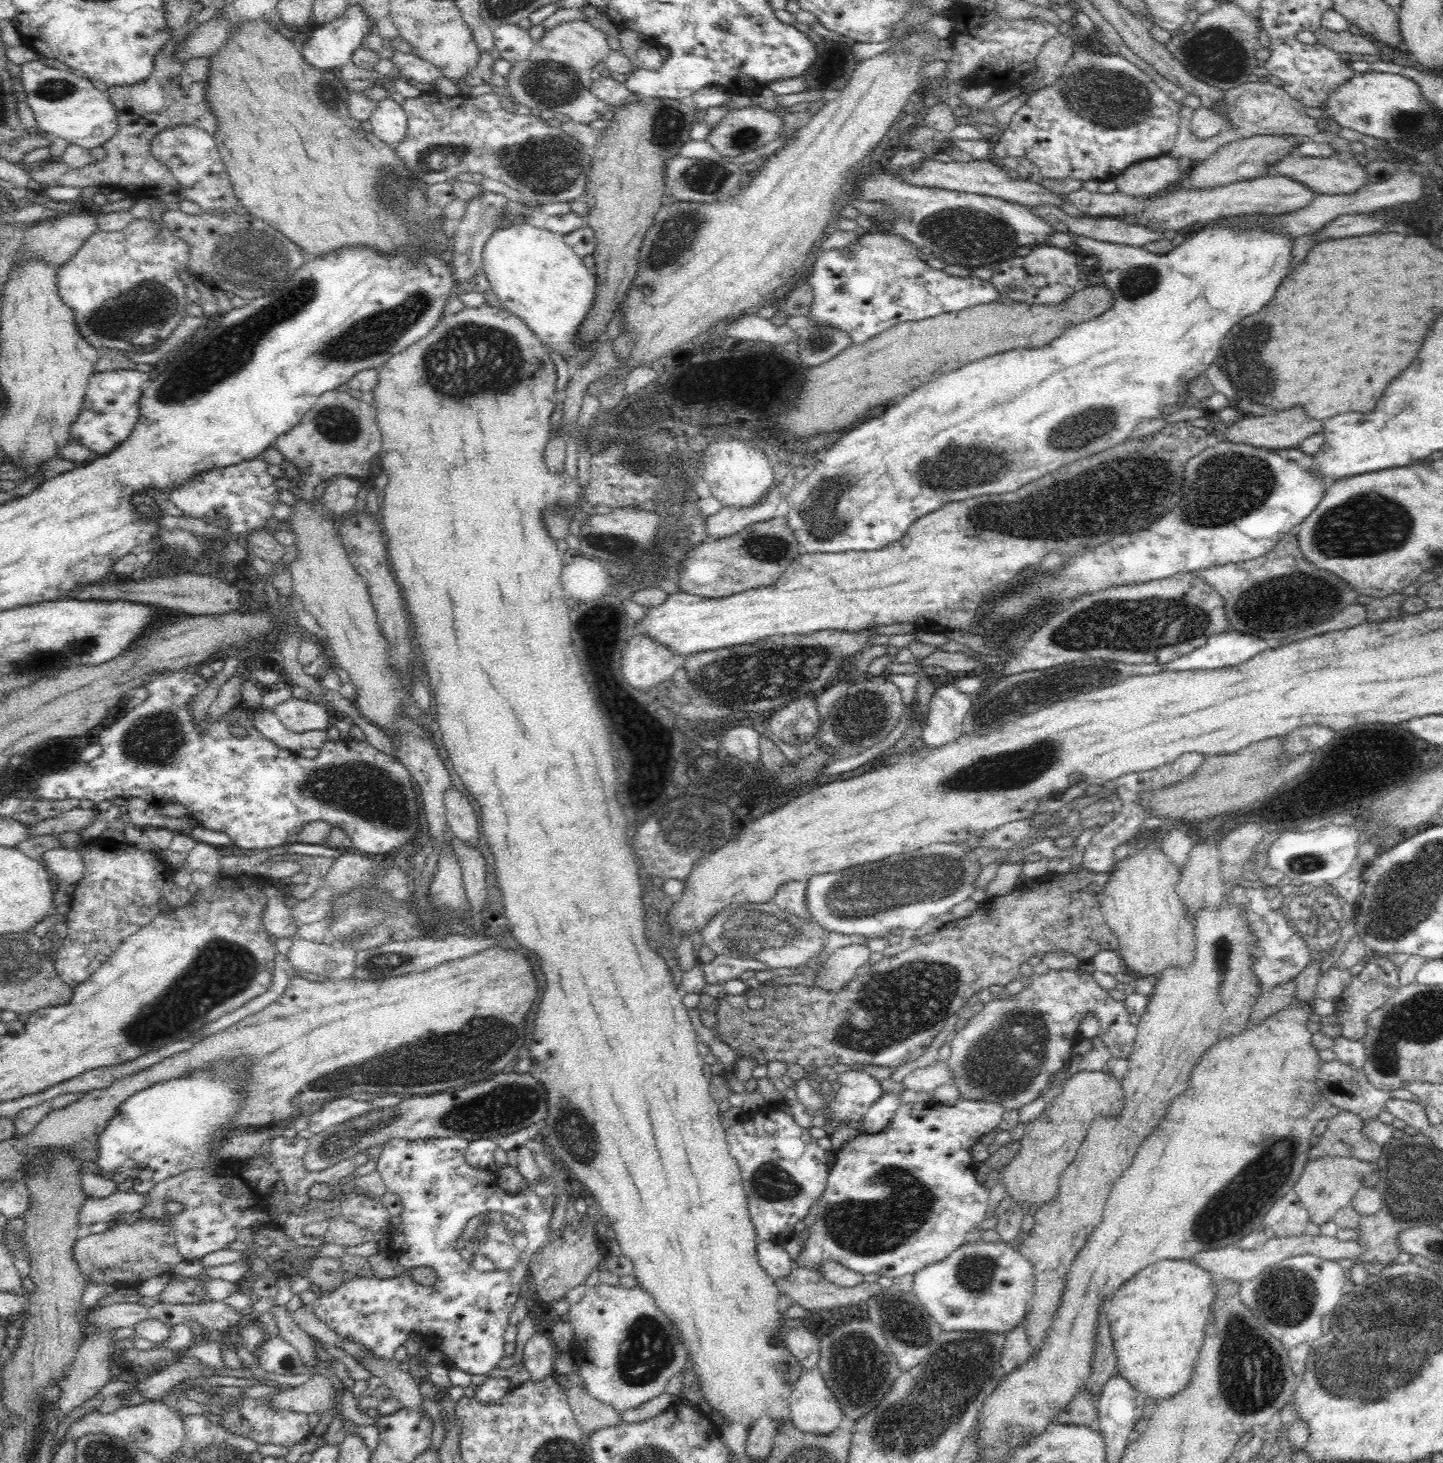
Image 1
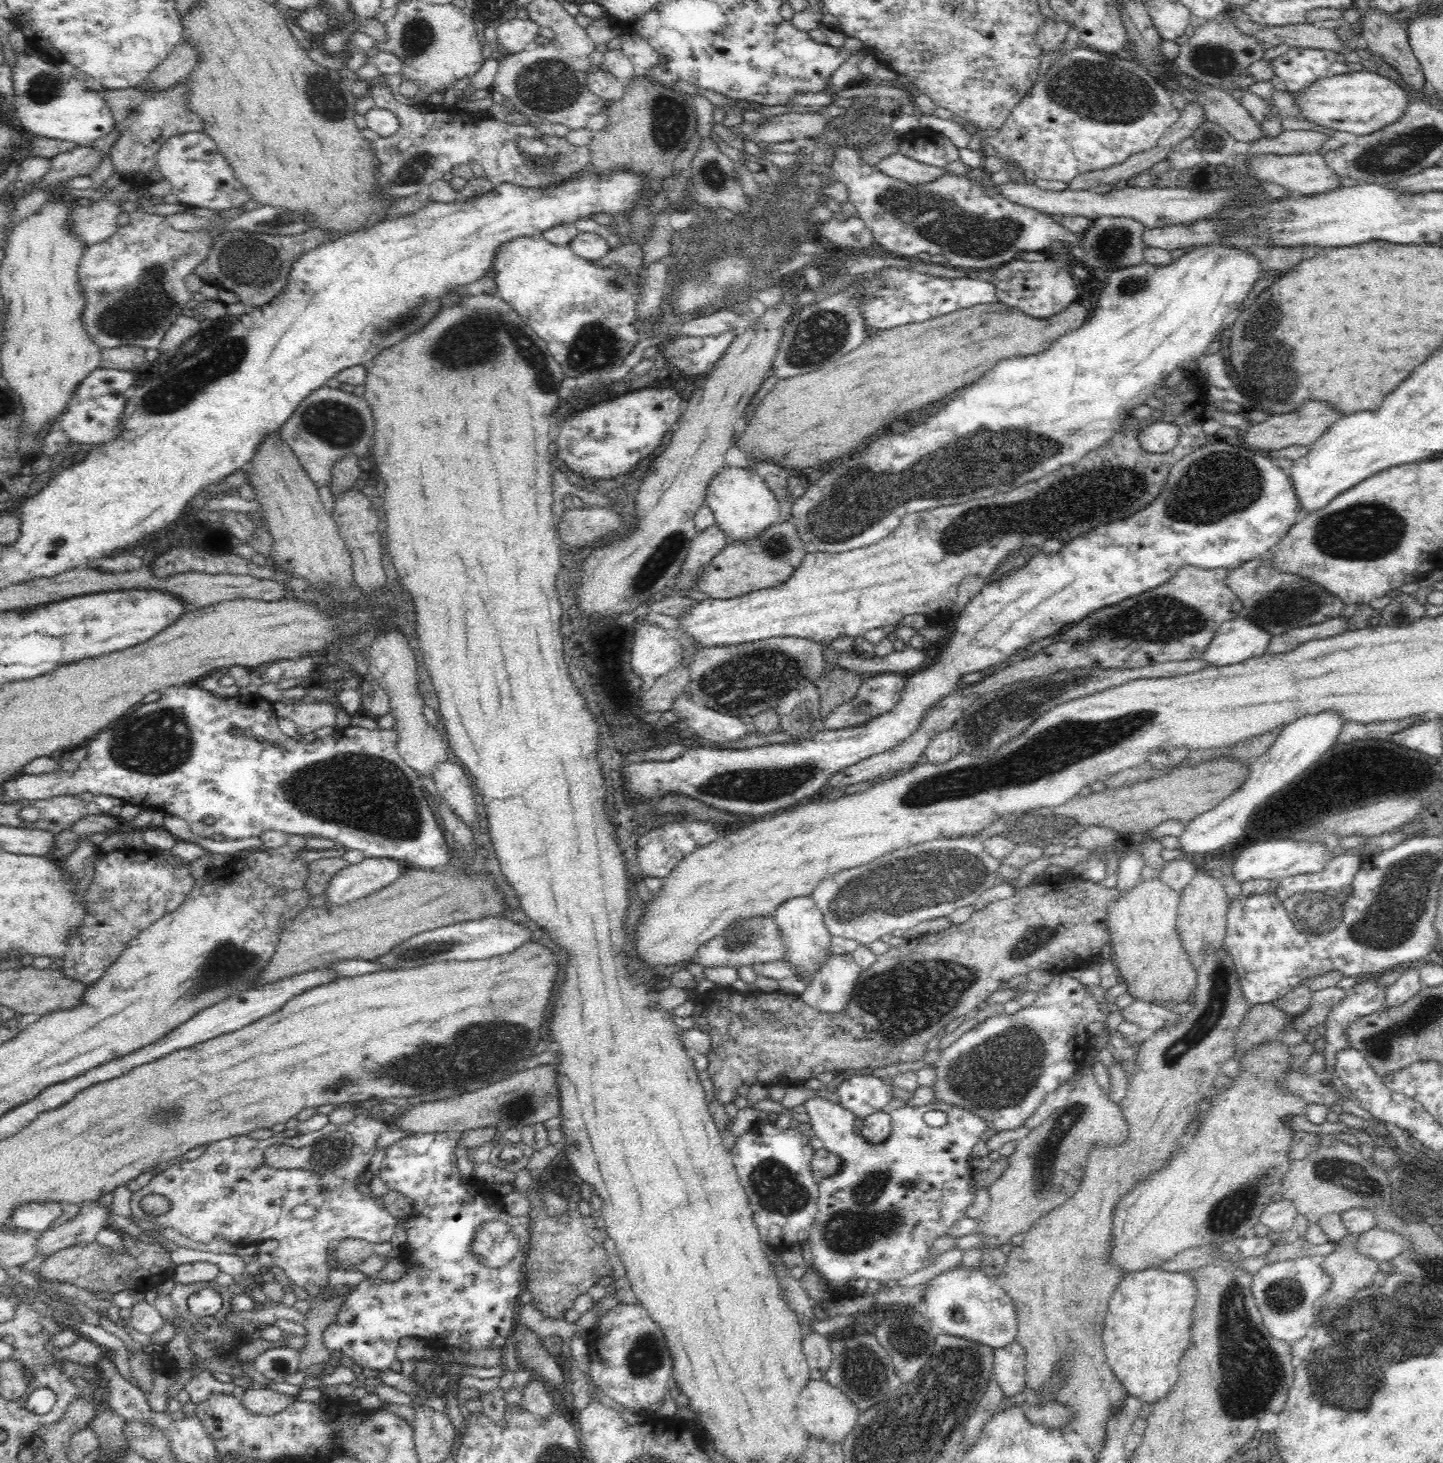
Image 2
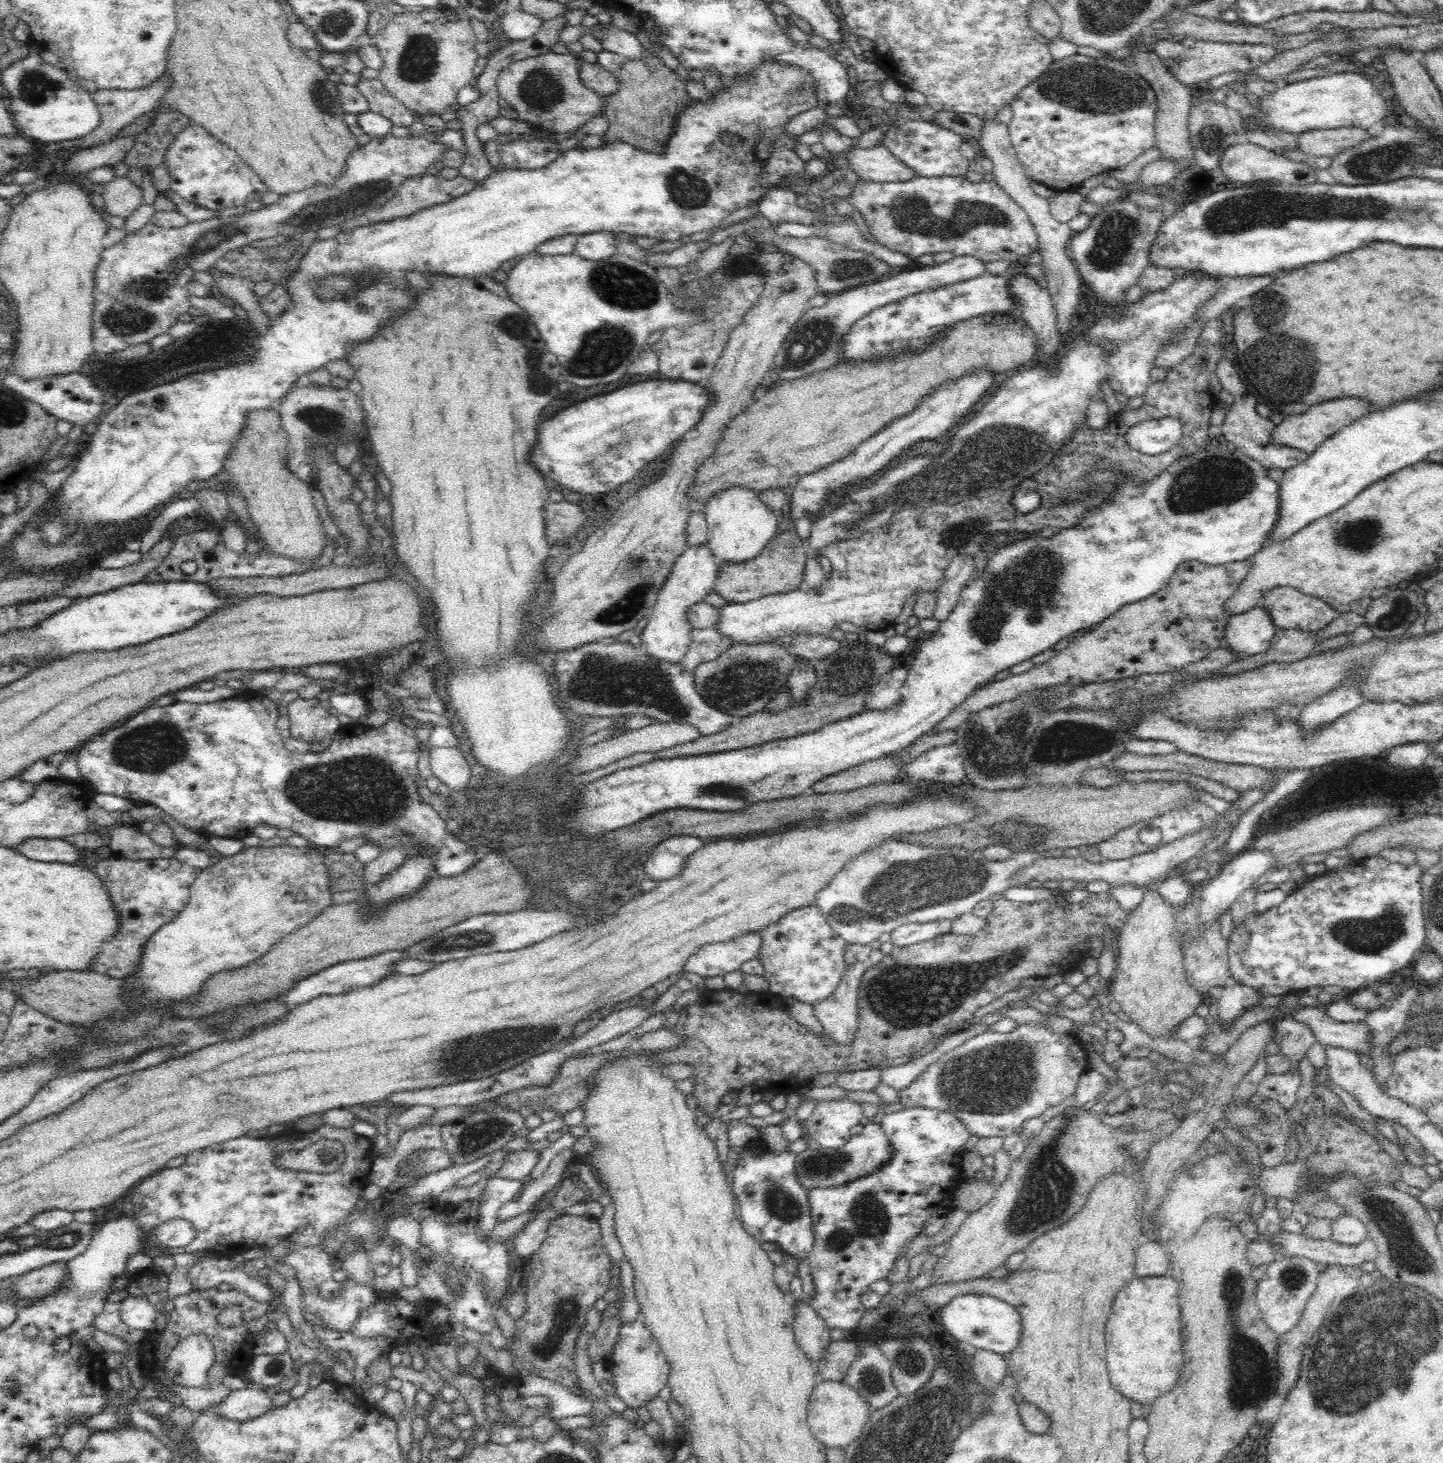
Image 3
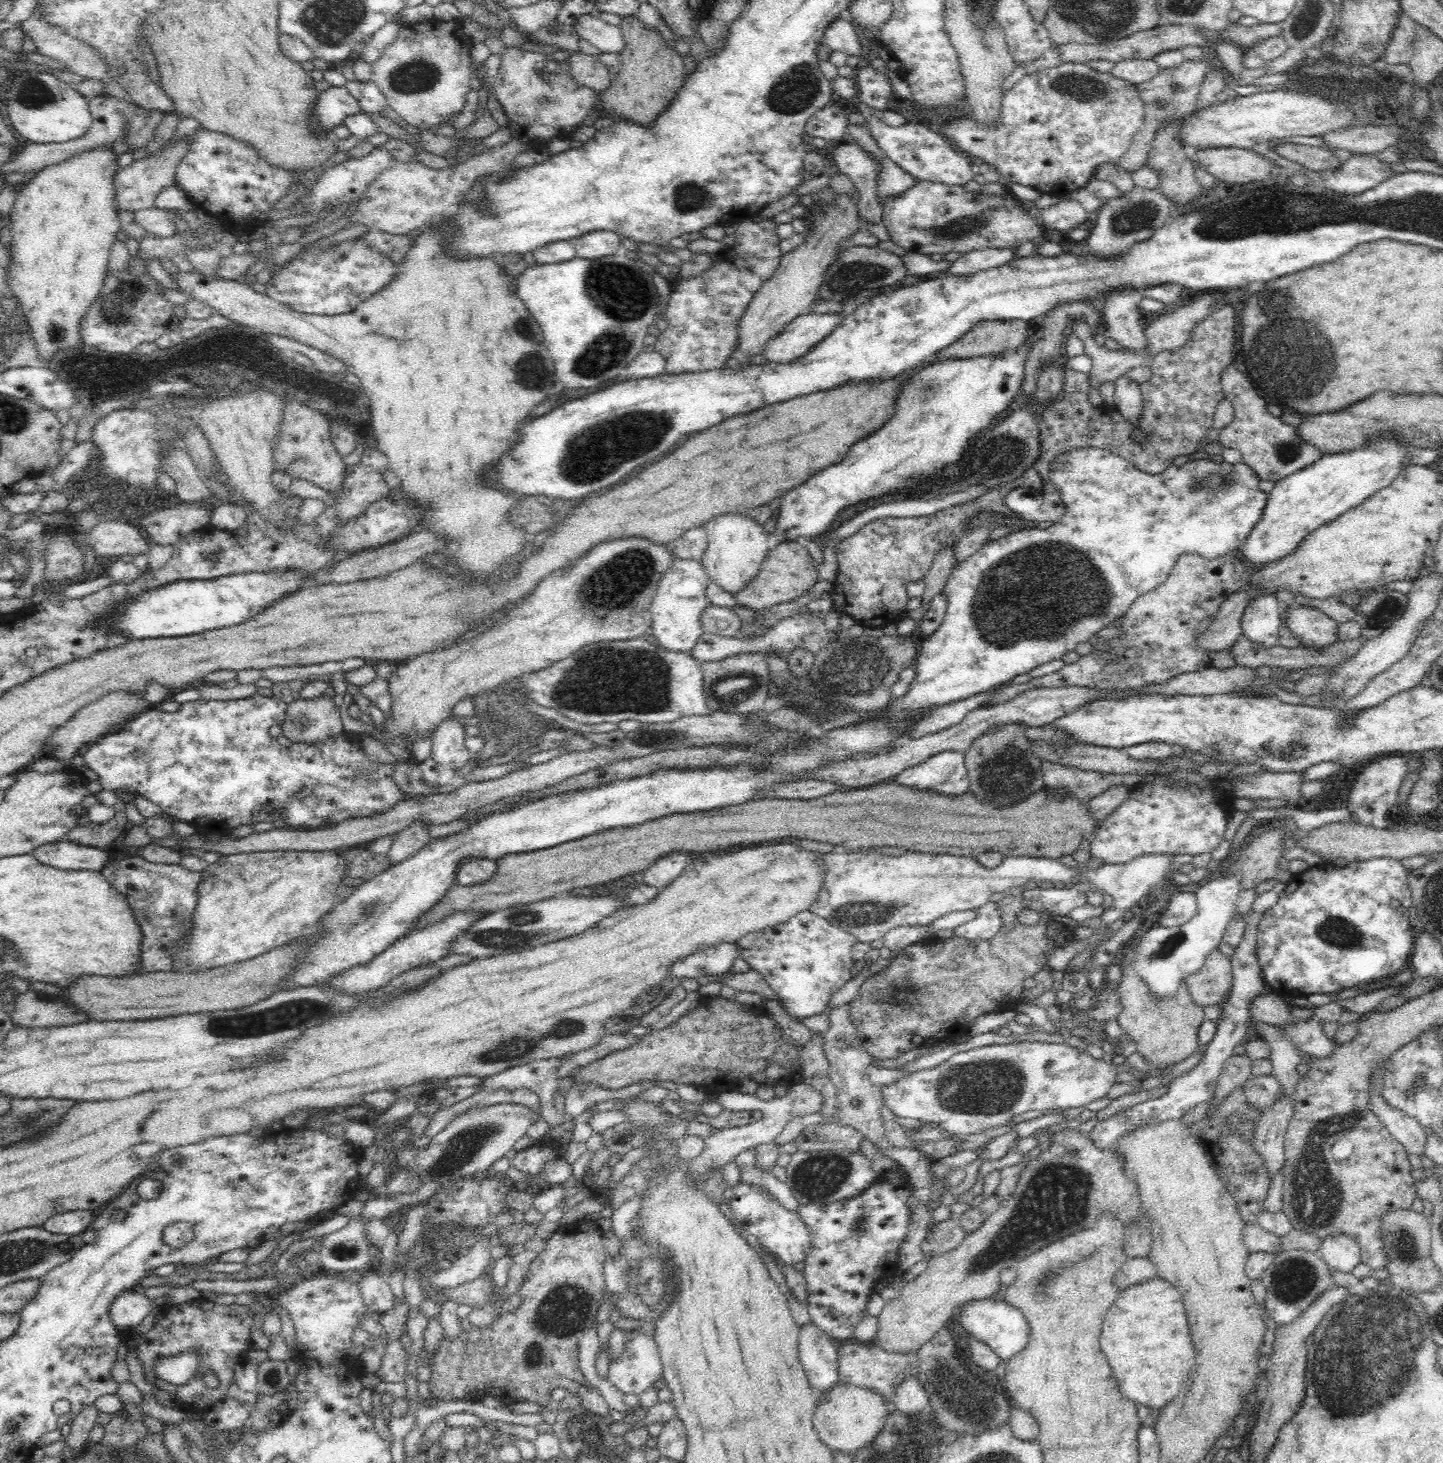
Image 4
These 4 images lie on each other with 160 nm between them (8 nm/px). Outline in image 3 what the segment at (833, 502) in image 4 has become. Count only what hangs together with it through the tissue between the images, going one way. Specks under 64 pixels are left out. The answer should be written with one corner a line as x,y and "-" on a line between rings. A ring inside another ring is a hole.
974,372
966,374
964,378
952,380
939,386
938,390
931,395
925,396
918,408
900,418
892,420
882,430
879,430
874,436
859,444
854,452
845,456
842,460
829,464
823,469
817,470
809,475
799,478
792,487
792,502
790,504
791,515
794,521
800,516
814,516
818,514
818,508
826,502
826,496
838,488
852,486
858,480
877,476
886,469
890,460
906,452
914,442
918,440
940,440
942,436
948,434
958,422
964,420
974,408
976,402
980,402
986,394
992,392
994,386
994,374
992,372

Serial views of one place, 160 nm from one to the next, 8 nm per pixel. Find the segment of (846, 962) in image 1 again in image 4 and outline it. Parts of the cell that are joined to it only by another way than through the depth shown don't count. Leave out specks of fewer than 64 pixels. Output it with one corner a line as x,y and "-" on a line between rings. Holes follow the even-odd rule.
850,1002
838,1004
828,1008
828,1023
830,1028
824,1033
823,1049
830,1063
830,1078
838,1094
840,1124
851,1124
862,1136
872,1141
877,1148
891,1146
884,1139
884,1119
880,1115
883,1102
883,1088
874,1085
869,1079
867,1069
875,1064
872,1056
869,1056
862,1047
862,1040
858,1035
856,1023
851,1017

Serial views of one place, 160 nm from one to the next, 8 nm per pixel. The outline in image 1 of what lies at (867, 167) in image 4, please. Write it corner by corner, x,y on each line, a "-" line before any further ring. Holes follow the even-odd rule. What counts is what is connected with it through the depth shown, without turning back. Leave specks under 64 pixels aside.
932,158
918,172
912,172
908,167
904,167
900,177
904,182
916,186
933,186
934,188
943,188
944,190
992,196
1010,203
1026,205
1026,207
1029,205
1030,207
1036,207
1037,205
1060,207
1063,203
1063,196
1061,194
1054,194
1036,182
1030,182
1022,178
1012,179
1008,176
1008,169
996,165
996,161
993,158
982,161
973,159
970,162
952,161
948,163
935,161
-
1277,173
1214,188
1174,190
1160,198
1155,195
1127,196
1116,190
1111,194
1099,191
1093,193
1082,188
1067,195
1070,202
1082,212
1082,216
1123,218
1125,215
1134,215
1138,218
1138,224
1156,232
1179,231
1193,222
1210,223
1222,216
1236,214
1279,215
1298,212
1310,206
1316,200
1316,196
1320,196
1301,182

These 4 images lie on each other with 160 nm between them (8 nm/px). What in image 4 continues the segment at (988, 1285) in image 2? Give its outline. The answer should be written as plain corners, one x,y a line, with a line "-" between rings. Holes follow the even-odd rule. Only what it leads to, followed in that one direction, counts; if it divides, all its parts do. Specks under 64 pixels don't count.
1000,1297
969,1300
960,1306
960,1313
955,1315
955,1322
969,1334
970,1338
982,1341
1005,1361
1023,1350
1030,1334
1030,1328
1022,1312

